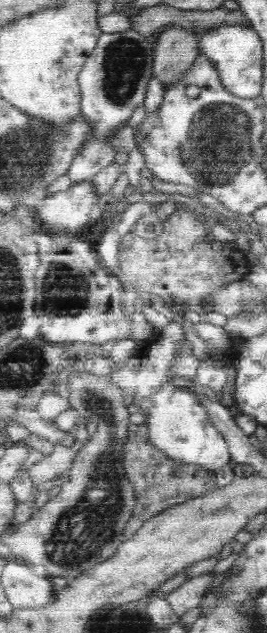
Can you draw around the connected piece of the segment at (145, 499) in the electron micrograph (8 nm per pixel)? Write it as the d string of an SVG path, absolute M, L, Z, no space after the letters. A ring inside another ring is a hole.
M147 423L129 426L129 437L124 451L124 464L126 475L128 475L137 492L137 507L134 516L123 532L123 537L127 539L132 538L134 533L157 513L202 496L217 487L216 472L210 471L200 464L187 464L174 460L161 448L152 444Z

